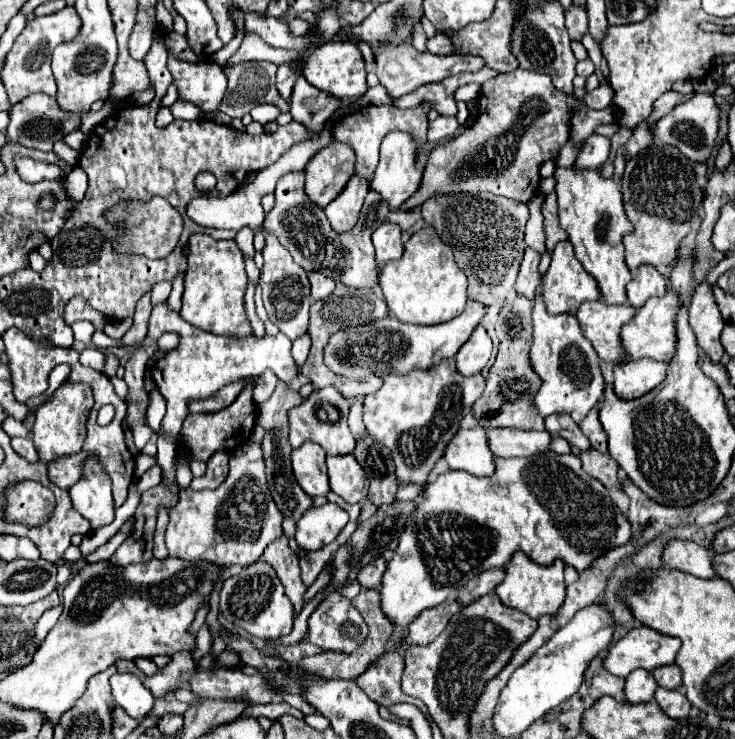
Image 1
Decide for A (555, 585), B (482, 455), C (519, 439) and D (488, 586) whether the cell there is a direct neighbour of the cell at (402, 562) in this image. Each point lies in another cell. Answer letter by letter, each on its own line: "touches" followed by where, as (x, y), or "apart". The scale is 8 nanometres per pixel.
A: touches (534, 561)
B: touches (477, 475)
C: touches (522, 456)
D: touches (478, 575)

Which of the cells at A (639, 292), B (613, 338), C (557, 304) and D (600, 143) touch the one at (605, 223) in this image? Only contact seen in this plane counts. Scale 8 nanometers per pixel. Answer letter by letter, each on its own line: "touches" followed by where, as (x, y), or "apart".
A: touches (626, 286)
B: touches (611, 303)
C: touches (585, 270)
D: touches (583, 169)

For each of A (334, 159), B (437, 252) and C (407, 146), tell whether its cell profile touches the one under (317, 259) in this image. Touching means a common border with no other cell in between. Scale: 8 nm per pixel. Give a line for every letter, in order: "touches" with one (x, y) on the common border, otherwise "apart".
A: touches (308, 195)
B: touches (379, 280)
C: touches (381, 198)

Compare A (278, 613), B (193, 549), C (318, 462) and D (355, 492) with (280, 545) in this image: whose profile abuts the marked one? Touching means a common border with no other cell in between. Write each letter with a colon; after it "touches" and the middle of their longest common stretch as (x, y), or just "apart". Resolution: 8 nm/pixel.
A: touches (282, 584)
B: touches (268, 544)
C: apart
D: apart

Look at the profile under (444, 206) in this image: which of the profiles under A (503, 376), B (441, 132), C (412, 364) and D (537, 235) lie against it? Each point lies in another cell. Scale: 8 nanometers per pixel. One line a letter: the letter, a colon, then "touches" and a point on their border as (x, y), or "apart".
A: touches (505, 300)
B: apart
C: touches (478, 302)
D: touches (526, 224)

